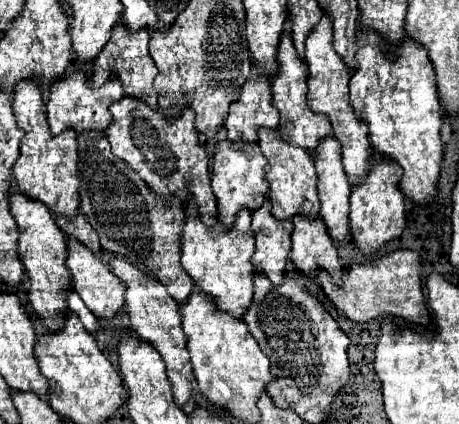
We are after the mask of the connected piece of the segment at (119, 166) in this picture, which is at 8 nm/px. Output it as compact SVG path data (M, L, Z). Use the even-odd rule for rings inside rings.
M83 132L77 136L79 144L79 180L81 180L81 210L87 216L89 224L95 228L95 232L101 238L103 250L117 254L121 258L129 258L137 266L145 266L149 274L159 278L161 284L167 286L169 294L179 302L185 304L193 292L193 280L185 274L181 268L181 248L179 248L179 236L183 230L183 220L185 220L185 210L179 206L179 200L171 200L169 204L161 202L159 196L155 196L149 186L119 158L113 156L111 146L107 138L103 138L99 132Z

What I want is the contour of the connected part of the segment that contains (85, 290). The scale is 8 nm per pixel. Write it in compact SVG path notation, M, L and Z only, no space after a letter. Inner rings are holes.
M69 238L69 258L67 258L67 268L73 274L73 290L81 296L81 300L85 302L85 306L101 320L113 318L125 304L123 296L125 296L125 286L123 280L119 280L101 260L97 260L97 256L85 248L81 242Z

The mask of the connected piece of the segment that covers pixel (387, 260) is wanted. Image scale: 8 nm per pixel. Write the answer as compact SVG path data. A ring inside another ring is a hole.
M397 250L389 256L375 258L375 262L369 264L353 264L351 268L343 270L343 286L335 286L331 276L323 270L317 274L317 278L325 296L353 322L365 324L373 318L395 316L405 322L431 328L429 310L423 302L421 290L421 258L413 250Z

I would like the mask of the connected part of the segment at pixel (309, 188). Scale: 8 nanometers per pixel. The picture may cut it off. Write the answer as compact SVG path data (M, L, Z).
M259 130L259 148L263 148L263 156L269 160L269 168L265 172L265 180L269 182L269 200L271 200L271 212L277 220L291 220L293 216L319 216L319 196L317 196L317 172L313 158L299 146L291 146L281 138L279 130Z

